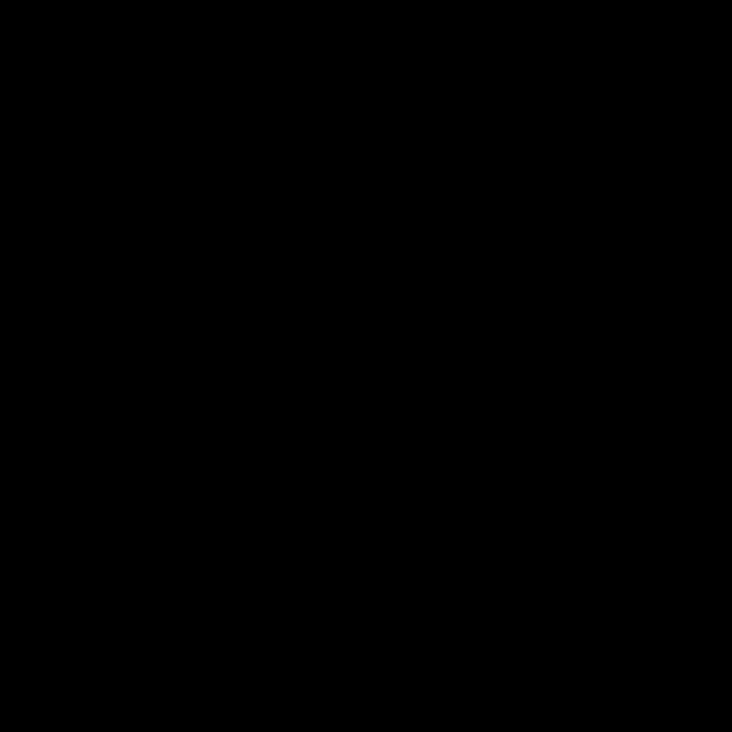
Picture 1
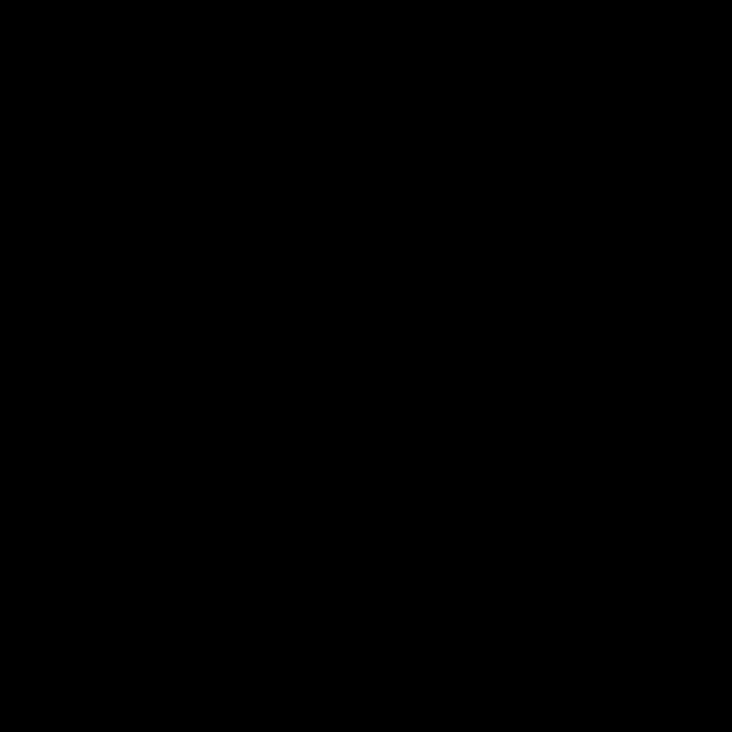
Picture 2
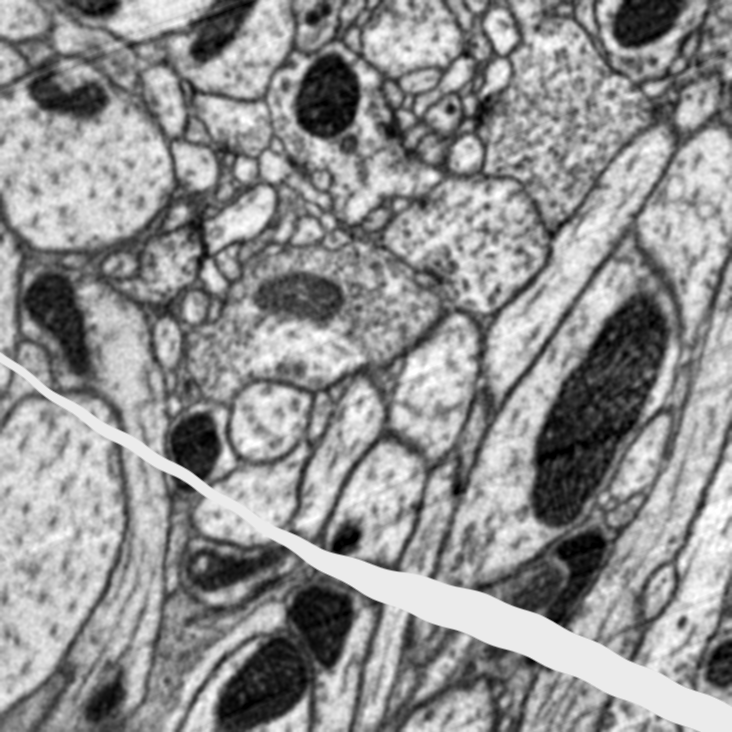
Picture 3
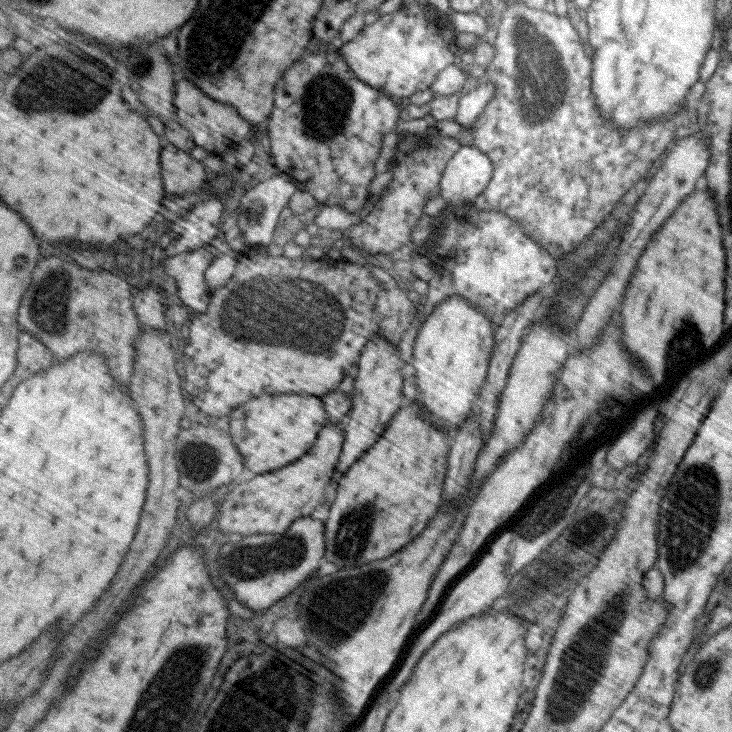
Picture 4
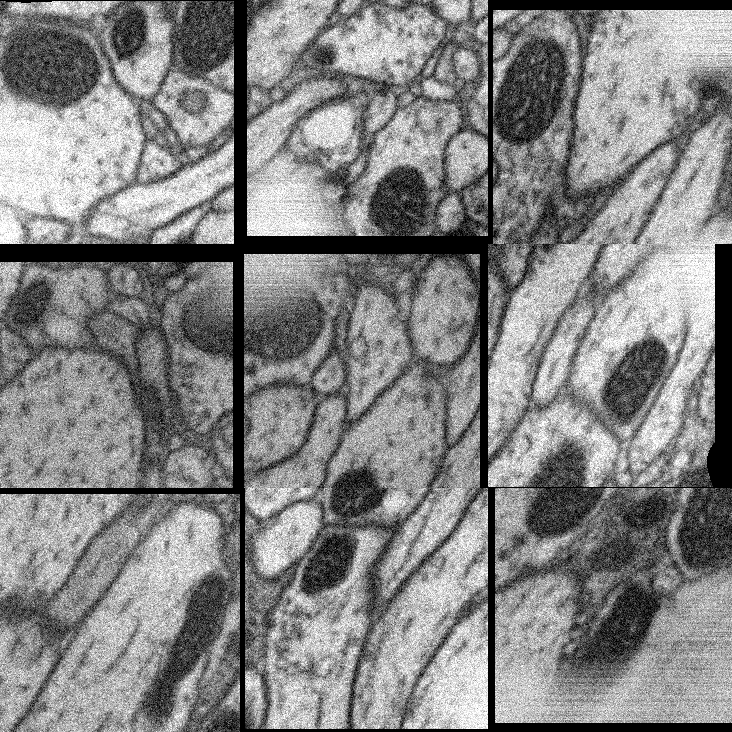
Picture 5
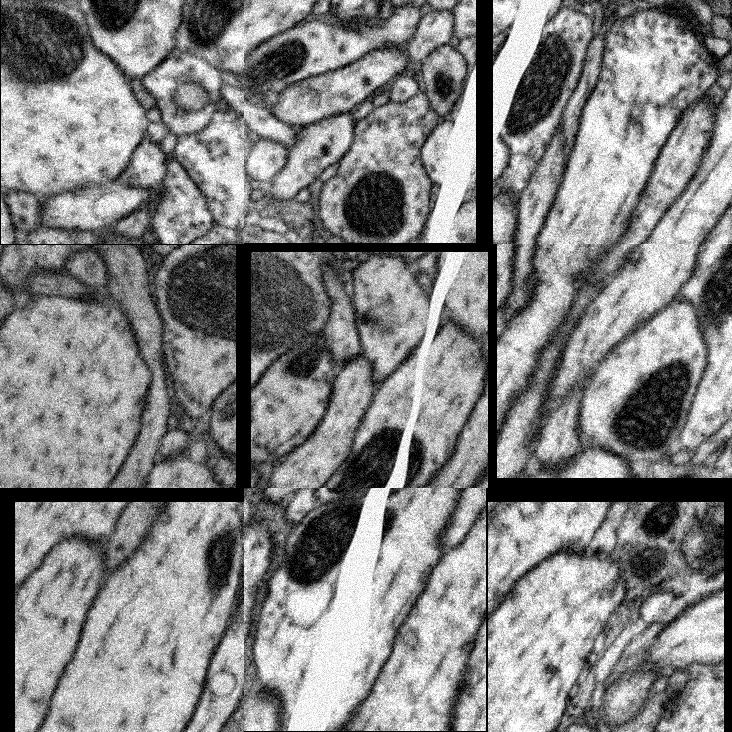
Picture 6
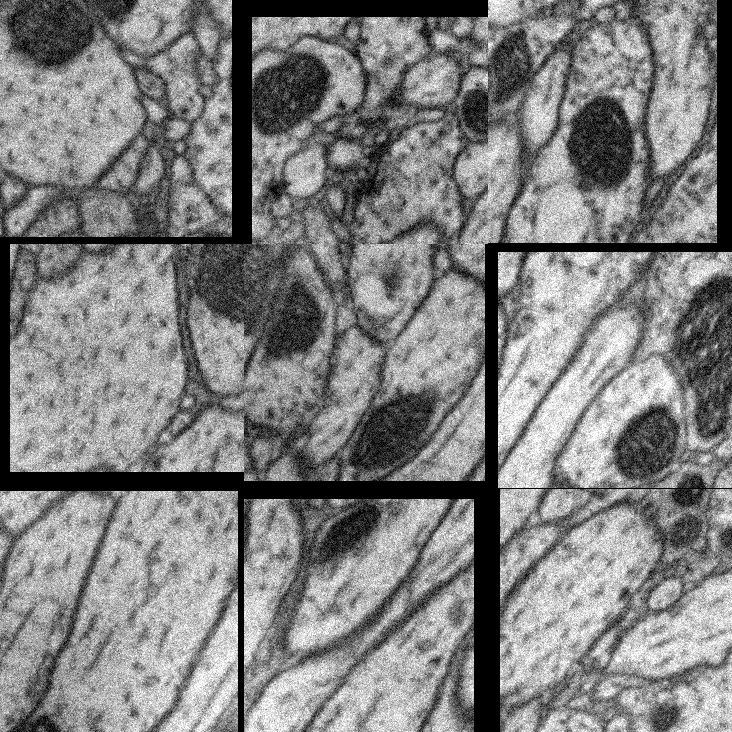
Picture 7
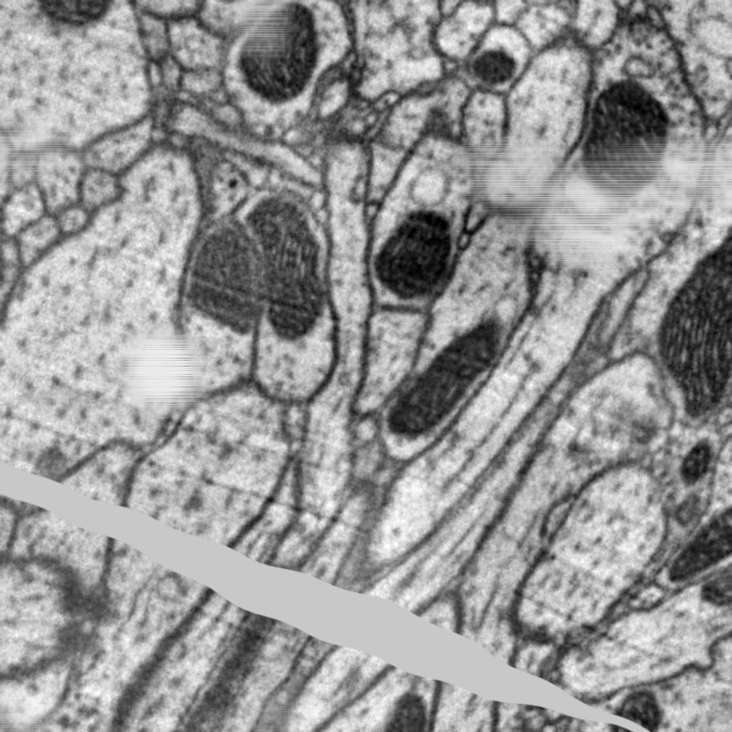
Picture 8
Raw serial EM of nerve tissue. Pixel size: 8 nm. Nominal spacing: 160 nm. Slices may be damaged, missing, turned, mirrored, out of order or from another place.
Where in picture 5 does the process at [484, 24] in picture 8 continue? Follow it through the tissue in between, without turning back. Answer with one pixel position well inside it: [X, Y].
[144, 206]

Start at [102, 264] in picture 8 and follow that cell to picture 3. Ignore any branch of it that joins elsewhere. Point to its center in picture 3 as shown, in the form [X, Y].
[33, 548]

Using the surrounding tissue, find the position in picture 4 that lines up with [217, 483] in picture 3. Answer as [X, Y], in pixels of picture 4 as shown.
[221, 493]

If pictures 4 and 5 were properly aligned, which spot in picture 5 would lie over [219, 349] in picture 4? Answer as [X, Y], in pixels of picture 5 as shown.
[202, 361]

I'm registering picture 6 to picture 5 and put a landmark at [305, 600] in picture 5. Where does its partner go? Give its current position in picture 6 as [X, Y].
[288, 597]

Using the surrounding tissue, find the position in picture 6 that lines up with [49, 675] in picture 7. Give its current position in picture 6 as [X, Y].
[62, 685]

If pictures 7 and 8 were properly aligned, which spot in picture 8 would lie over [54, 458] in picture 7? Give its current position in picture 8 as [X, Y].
[49, 462]

